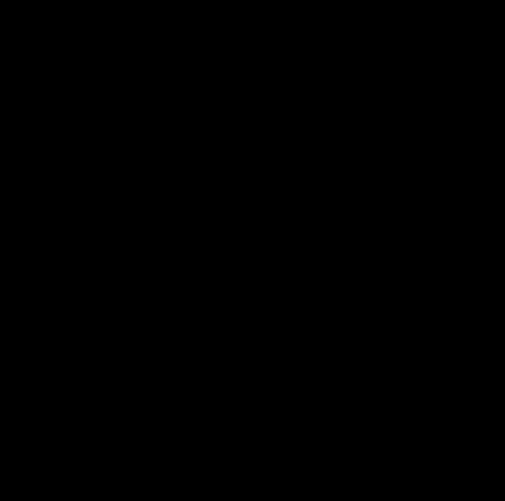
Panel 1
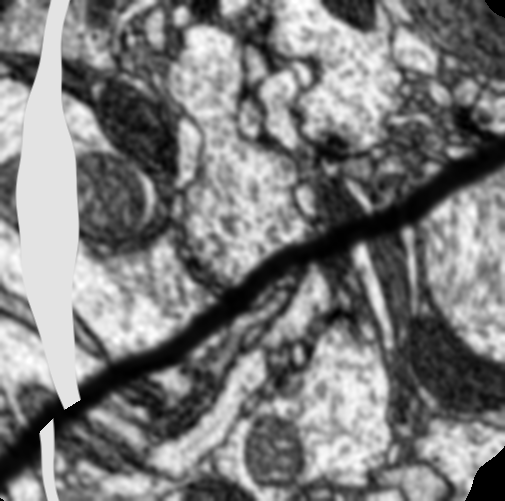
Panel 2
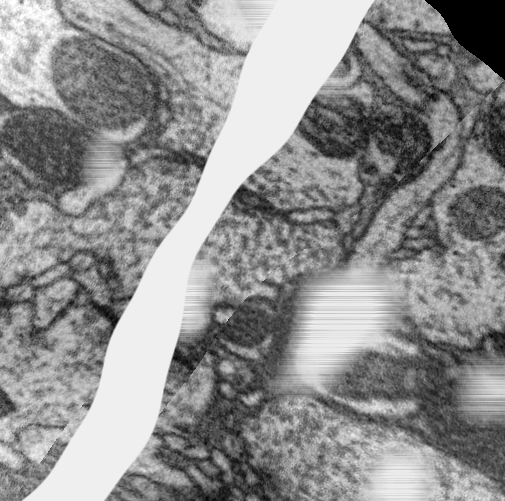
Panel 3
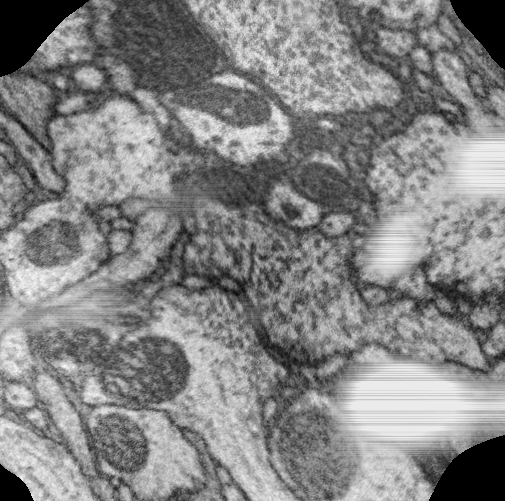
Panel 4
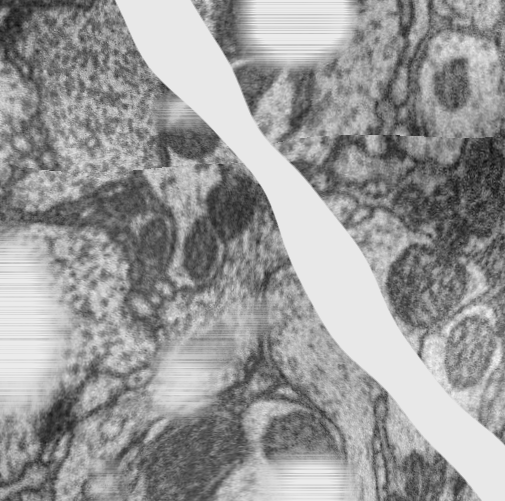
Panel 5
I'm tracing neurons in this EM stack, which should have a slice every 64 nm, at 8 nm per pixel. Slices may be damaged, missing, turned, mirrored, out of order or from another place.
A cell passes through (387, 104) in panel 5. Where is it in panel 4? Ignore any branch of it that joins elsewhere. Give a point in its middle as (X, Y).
(132, 208)

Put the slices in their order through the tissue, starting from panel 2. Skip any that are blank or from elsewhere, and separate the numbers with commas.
2, 3, 4, 5

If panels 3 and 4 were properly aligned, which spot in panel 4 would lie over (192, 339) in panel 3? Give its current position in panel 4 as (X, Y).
(353, 212)

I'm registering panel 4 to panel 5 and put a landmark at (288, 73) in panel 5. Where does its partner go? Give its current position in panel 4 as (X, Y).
(182, 111)

